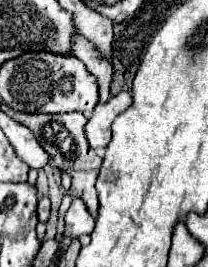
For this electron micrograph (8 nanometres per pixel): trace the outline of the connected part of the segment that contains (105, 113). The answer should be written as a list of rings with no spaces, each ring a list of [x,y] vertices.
[[[120,92],[120,94],[112,96],[106,104],[98,104],[94,108],[94,114],[86,124],[86,138],[88,138],[88,142],[94,150],[100,150],[100,148],[108,146],[110,136],[112,136],[110,126],[112,126],[114,118],[120,112],[124,112],[130,104],[132,104],[130,92]]]

